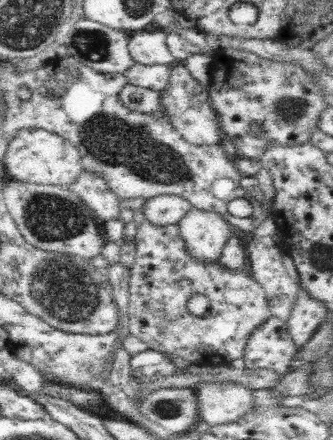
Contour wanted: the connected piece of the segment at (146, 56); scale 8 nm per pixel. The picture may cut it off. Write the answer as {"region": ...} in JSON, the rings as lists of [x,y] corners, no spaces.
{"region":[[[166,21],[144,30],[131,33],[128,52],[135,63],[141,65],[175,65],[166,44]]]}

